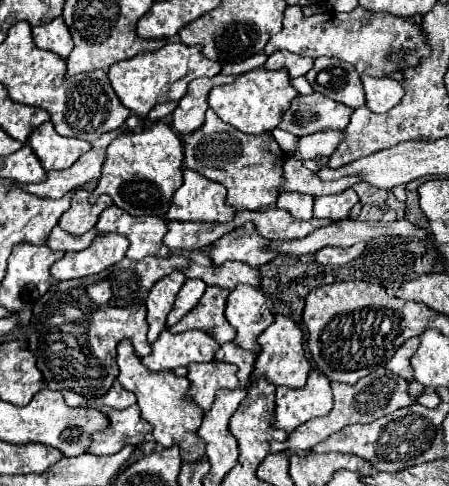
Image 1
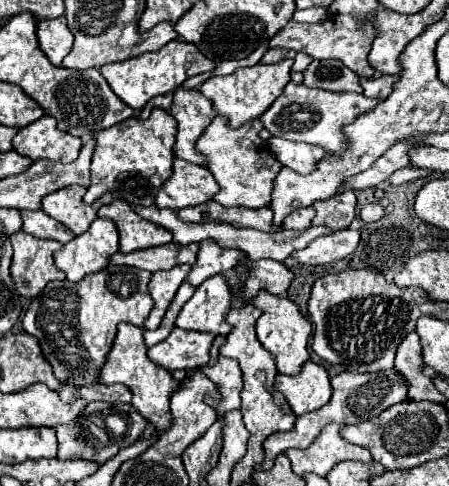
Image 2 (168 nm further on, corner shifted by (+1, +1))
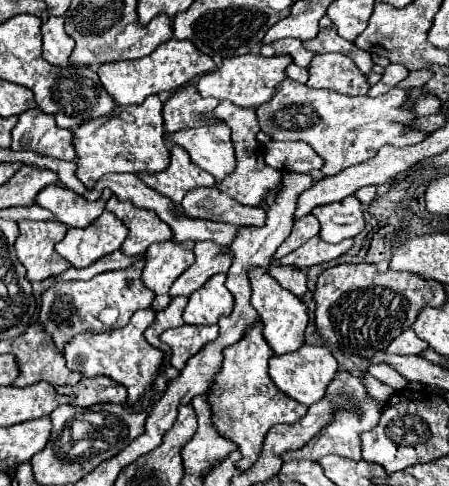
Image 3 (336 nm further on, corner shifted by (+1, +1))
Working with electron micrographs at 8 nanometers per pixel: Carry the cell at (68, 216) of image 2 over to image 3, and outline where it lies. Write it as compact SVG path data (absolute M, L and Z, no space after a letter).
M48 185L36 195L36 203L40 207L52 211L54 217L68 227L86 227L102 215L110 195L112 195L110 191L104 191L100 195L100 199L86 201L84 197L76 195L70 189L64 189L58 185Z

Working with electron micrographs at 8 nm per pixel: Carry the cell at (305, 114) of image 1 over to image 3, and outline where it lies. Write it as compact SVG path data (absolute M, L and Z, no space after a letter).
M284 79L270 101L256 109L262 131L274 141L304 141L322 159L322 171L336 175L346 167L372 159L380 147L394 145L406 147L424 141L428 133L414 129L416 115L410 109L402 109L408 101L408 93L400 87L390 89L380 97L346 97L334 91L310 89L292 79Z

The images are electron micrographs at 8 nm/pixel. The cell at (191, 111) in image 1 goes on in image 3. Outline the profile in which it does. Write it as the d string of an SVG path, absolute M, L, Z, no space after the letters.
M216 119L214 125L184 129L182 133L174 133L174 137L168 139L174 145L182 145L200 169L206 169L214 175L216 183L220 183L222 177L228 177L236 169L230 127L220 119Z

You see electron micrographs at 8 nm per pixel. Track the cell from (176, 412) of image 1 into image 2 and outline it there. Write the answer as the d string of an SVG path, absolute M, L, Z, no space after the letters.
M122 323L118 325L118 333L114 339L114 349L110 351L110 357L106 357L106 367L102 367L102 381L106 385L122 383L132 391L132 405L138 409L138 413L150 421L156 431L166 433L172 427L172 413L170 413L170 397L178 389L178 381L172 377L170 371L154 365L146 357L146 345L142 337L142 329Z

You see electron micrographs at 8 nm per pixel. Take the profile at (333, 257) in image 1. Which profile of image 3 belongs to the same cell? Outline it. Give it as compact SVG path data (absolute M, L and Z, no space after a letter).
M312 237L310 241L306 241L298 249L294 249L290 255L282 257L280 265L288 265L294 269L308 269L312 265L328 263L328 261L334 261L336 257L340 257L342 253L346 253L352 247L352 243L354 243L352 239L346 239L342 243L330 245L330 243L322 241L320 237Z

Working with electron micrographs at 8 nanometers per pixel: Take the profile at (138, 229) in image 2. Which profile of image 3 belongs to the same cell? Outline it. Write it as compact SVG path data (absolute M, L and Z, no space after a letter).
M110 197L106 209L118 215L118 219L128 227L128 237L122 243L122 253L130 257L140 257L152 243L162 243L172 239L172 229L152 211L130 205L130 201L120 201Z

